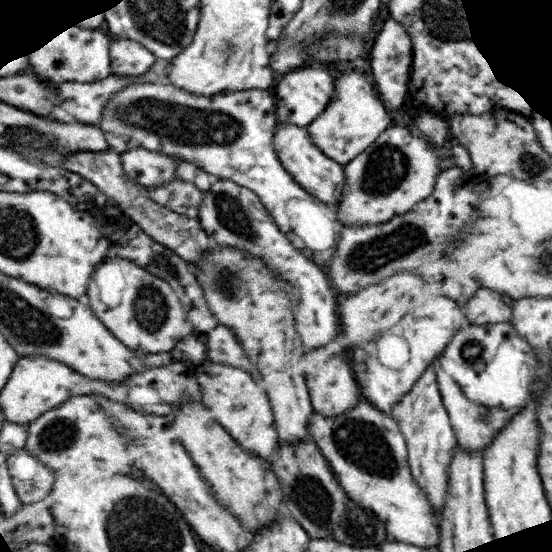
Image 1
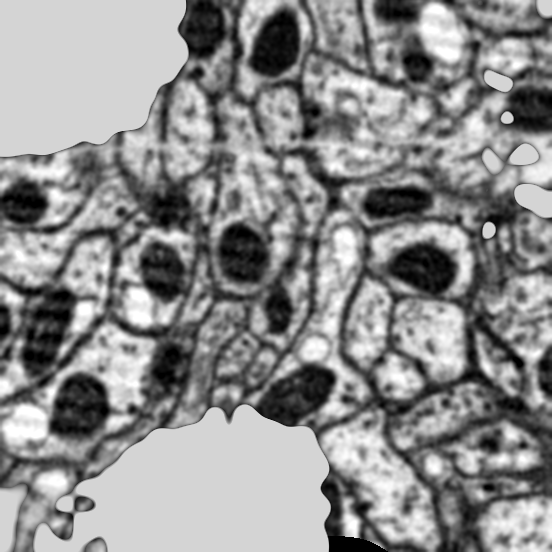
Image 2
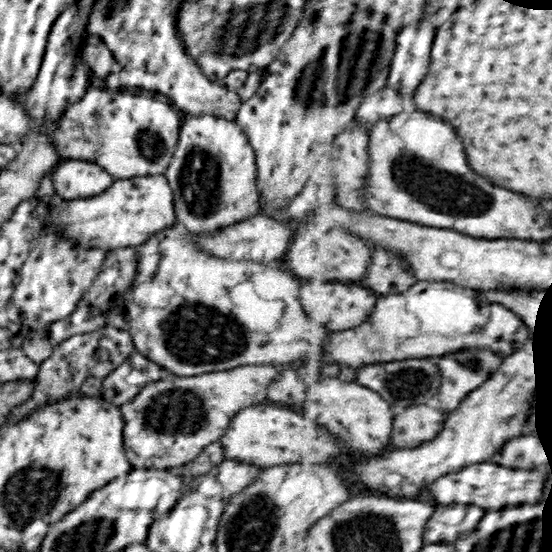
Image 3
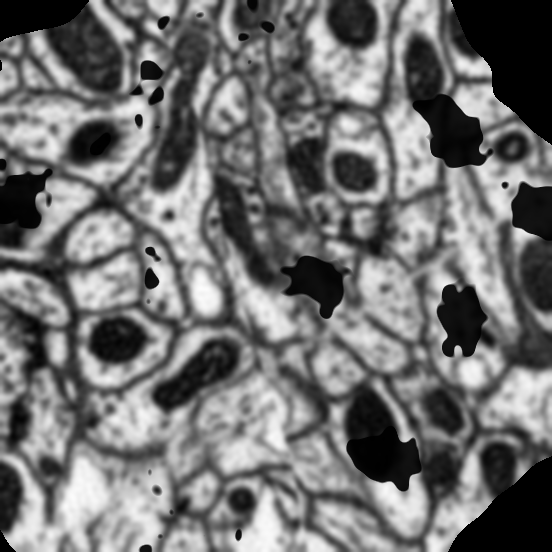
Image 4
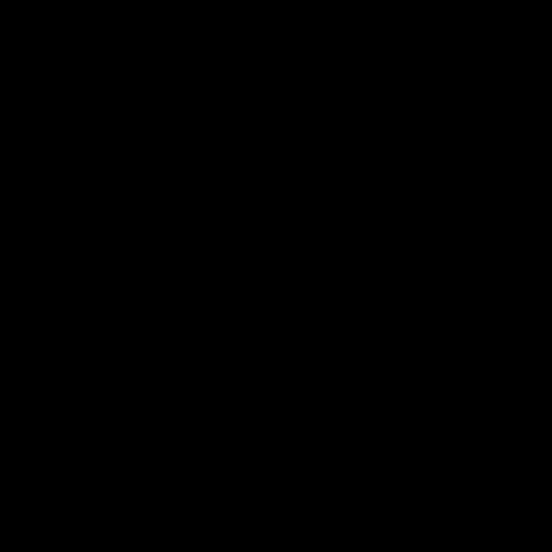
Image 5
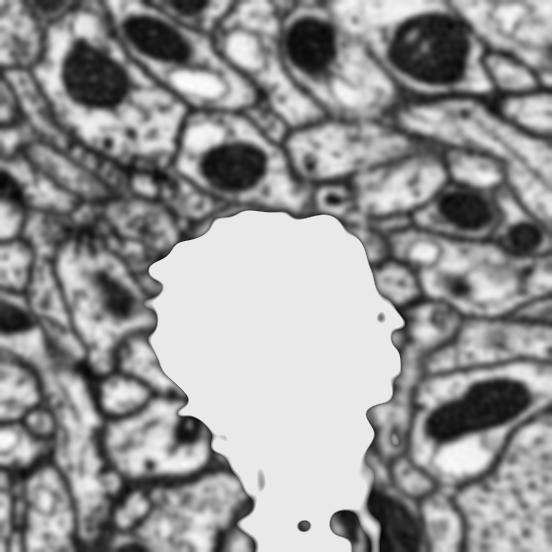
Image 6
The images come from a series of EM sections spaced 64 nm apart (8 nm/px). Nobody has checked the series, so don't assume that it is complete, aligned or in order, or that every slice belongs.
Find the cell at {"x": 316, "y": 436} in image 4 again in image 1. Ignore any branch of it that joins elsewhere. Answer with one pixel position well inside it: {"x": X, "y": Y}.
{"x": 446, "y": 472}

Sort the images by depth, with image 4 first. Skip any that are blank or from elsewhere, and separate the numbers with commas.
4, 1, 2, 6, 3

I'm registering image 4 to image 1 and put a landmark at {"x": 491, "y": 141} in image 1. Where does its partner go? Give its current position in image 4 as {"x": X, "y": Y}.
{"x": 47, "y": 417}

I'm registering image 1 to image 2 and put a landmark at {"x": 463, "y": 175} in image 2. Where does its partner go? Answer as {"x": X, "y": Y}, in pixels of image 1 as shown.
{"x": 459, "y": 237}

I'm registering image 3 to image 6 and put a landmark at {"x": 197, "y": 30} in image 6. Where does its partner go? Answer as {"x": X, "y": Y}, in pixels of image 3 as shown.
{"x": 134, "y": 547}

